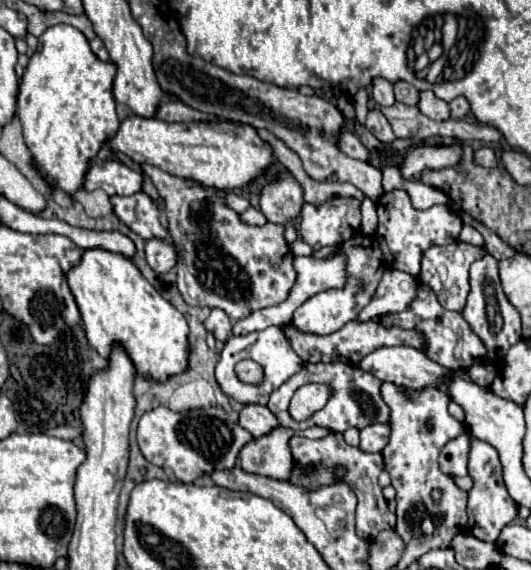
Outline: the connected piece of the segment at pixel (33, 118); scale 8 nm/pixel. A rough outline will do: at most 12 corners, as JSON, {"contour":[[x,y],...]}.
{"contour":[[72,25],[38,37],[18,95],[40,177],[74,195],[118,127]]}

